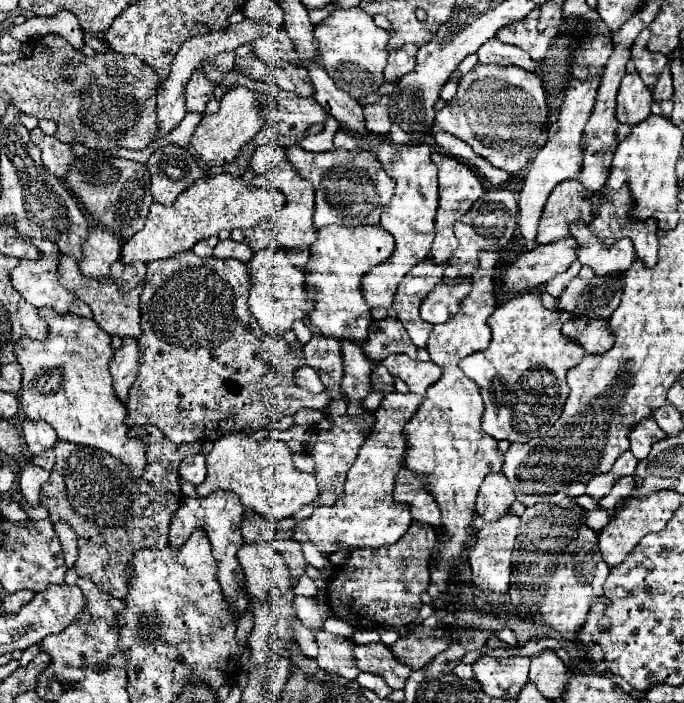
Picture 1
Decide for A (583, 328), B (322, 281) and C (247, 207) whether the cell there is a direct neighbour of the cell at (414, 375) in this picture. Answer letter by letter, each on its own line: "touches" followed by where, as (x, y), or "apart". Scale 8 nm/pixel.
A: apart
B: apart
C: apart

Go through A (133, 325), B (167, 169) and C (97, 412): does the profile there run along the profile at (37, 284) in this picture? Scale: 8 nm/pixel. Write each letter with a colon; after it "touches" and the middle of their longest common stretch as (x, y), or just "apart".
A: touches (59, 280)
B: apart
C: touches (52, 309)

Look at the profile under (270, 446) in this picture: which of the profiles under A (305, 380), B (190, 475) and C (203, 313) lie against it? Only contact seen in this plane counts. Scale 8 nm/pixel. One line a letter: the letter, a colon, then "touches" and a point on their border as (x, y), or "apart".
A: apart
B: touches (206, 472)
C: touches (227, 434)

